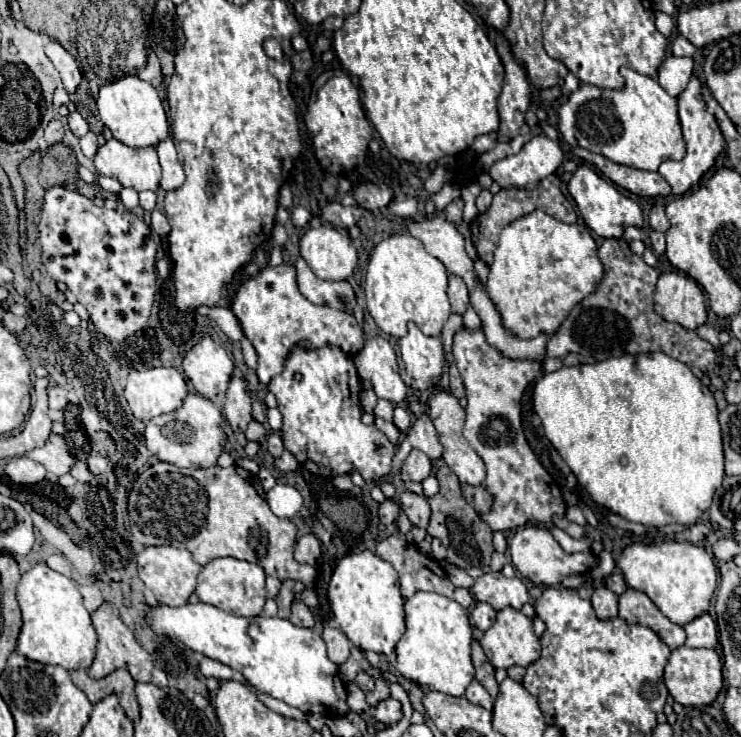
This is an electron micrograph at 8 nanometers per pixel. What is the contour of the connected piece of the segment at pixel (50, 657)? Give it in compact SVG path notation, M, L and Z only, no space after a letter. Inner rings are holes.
M37 563L23 573L17 587L17 601L23 613L23 627L17 641L19 655L45 665L61 665L69 671L89 669L95 657L97 633L83 605L79 585L73 579L55 573L45 563Z

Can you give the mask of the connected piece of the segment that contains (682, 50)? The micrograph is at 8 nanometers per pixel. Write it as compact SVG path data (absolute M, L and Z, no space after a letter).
M675 37L675 41L671 43L671 51L673 55L679 55L679 57L685 57L685 55L693 55L695 53L695 47L685 39L685 37Z

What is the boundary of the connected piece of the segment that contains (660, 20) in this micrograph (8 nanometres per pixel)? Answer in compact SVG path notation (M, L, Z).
M657 13L657 29L665 37L669 37L671 35L671 29L673 29L673 19L669 15L665 15L665 13Z

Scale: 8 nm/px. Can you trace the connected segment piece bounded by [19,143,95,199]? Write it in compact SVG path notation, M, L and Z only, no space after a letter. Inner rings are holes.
M63 143L51 145L47 151L35 151L19 163L25 181L25 193L43 193L55 185L75 189L85 197L95 197L95 185L87 185L77 175L77 159L71 147Z

